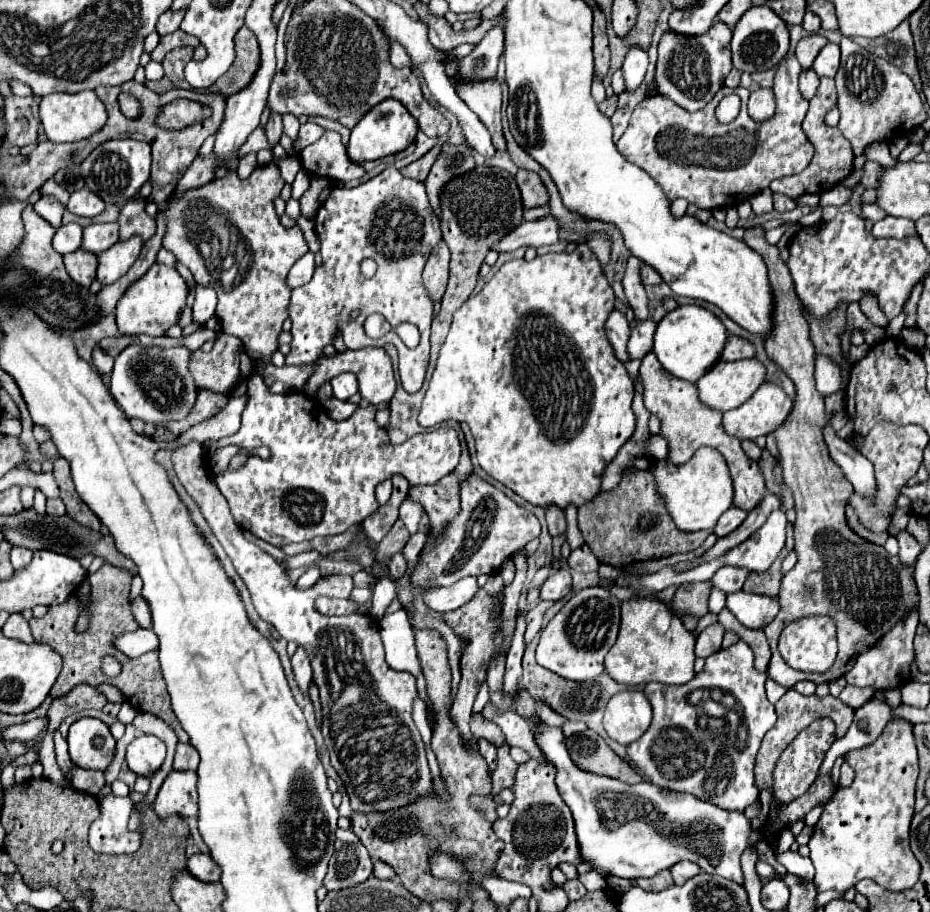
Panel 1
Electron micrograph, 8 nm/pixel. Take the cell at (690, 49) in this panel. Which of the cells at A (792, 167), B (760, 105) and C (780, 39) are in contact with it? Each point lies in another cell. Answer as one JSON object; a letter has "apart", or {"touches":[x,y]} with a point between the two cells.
{"A":{"touches":[683,107]},"B":"apart","C":{"touches":[730,48]}}

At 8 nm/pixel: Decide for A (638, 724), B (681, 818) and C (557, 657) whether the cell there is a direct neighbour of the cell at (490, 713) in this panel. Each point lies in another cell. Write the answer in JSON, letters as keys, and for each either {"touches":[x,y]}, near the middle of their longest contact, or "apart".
{"A":"apart","B":{"touches":[536,743]},"C":"apart"}

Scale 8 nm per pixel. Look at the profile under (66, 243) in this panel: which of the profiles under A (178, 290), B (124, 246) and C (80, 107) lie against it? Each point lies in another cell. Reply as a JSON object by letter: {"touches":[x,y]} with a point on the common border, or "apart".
{"A":"apart","B":"apart","C":"apart"}

